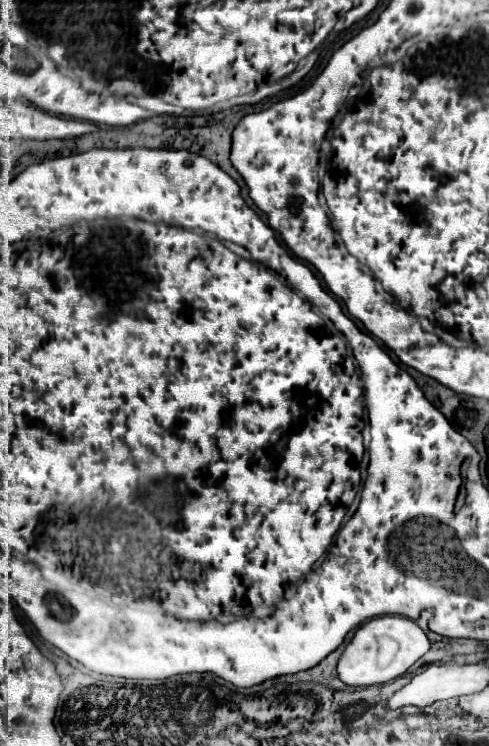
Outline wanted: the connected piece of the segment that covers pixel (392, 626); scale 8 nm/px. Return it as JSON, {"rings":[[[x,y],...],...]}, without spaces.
{"rings":[[[400,615],[374,617],[356,629],[352,641],[338,659],[336,671],[340,681],[350,687],[380,685],[404,675],[428,649],[430,641],[426,633],[412,619]]]}

